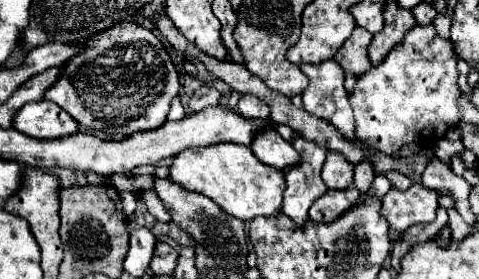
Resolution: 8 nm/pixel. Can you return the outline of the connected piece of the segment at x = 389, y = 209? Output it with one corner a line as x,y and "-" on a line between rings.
413,184
405,192
391,188
383,196
381,214
387,218
393,230
405,232
413,224
427,224
435,220
435,212
439,208
437,198
439,198
437,192
427,190
419,184

